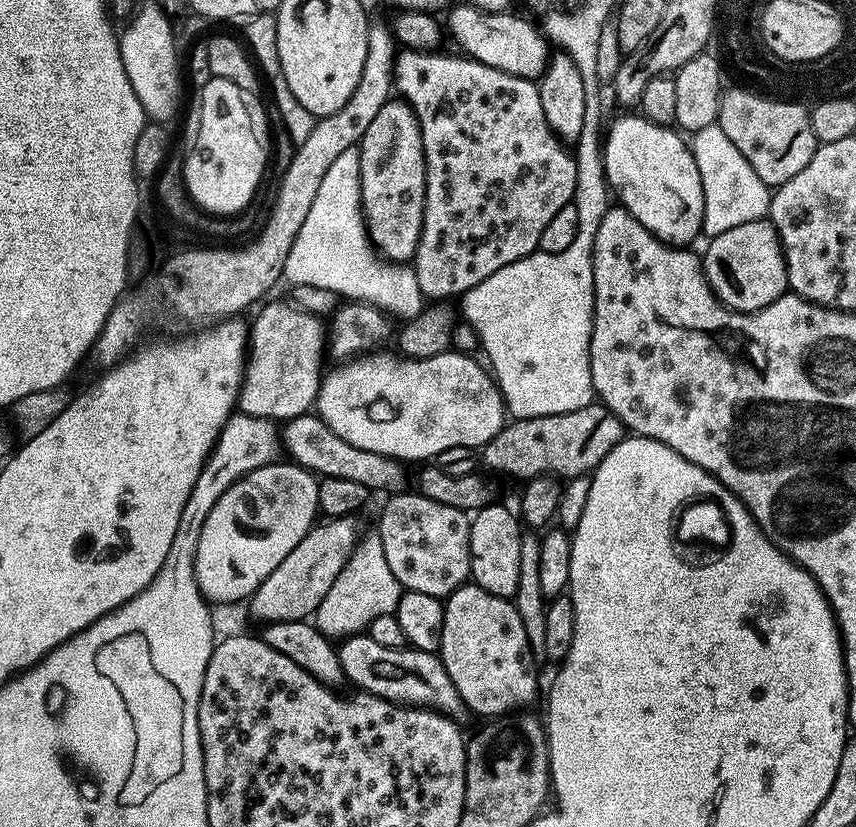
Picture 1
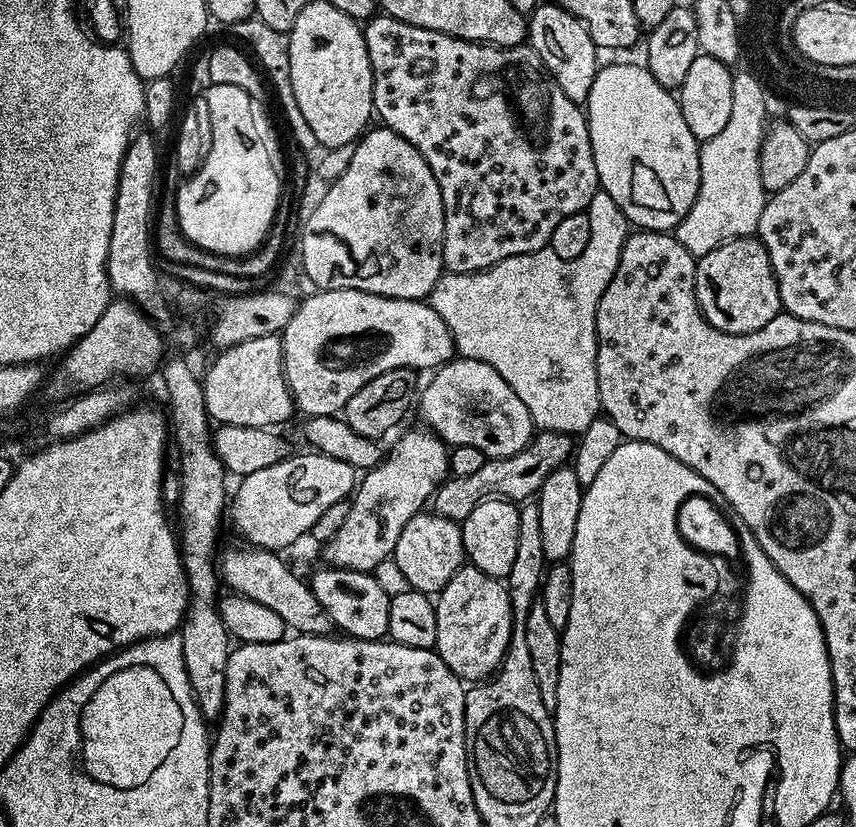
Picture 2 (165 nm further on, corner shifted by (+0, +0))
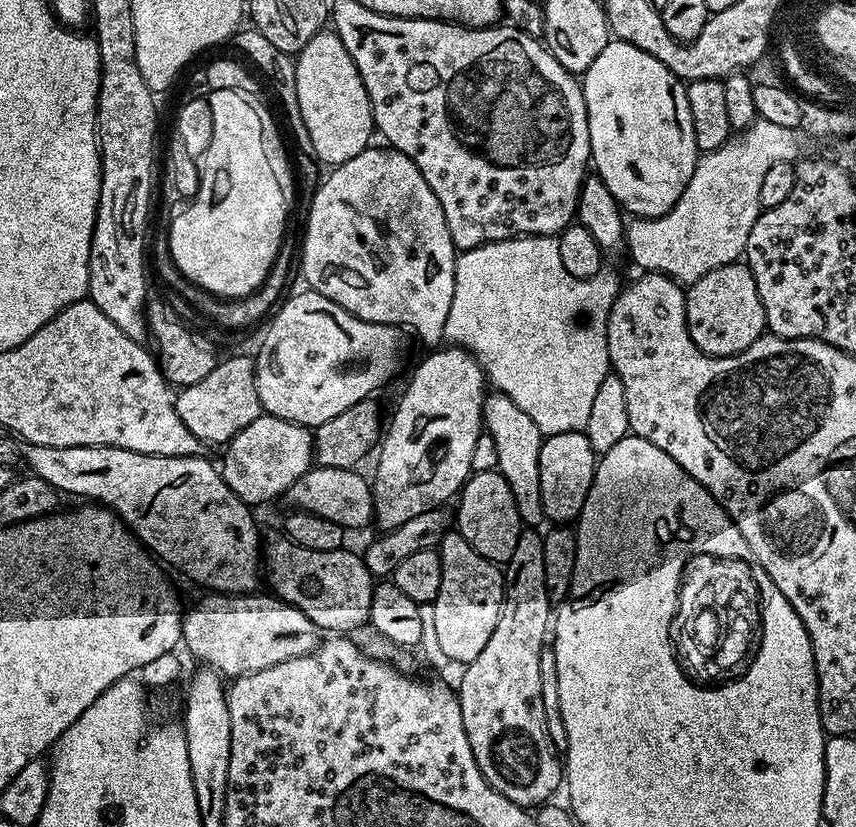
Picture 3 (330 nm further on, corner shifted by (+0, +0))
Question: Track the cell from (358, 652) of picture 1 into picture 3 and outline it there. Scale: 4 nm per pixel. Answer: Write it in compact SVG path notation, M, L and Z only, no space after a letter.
M24 444L22 460L31 475L50 482L50 486L61 494L84 496L85 501L99 502L112 509L132 535L144 545L157 561L165 565L173 564L180 572L185 572L204 590L216 594L252 594L257 591L256 571L262 568L262 539L256 529L253 509L244 504L226 486L219 467L211 464L204 456L183 456L166 458L138 454L134 450L103 448L102 446L38 446Z

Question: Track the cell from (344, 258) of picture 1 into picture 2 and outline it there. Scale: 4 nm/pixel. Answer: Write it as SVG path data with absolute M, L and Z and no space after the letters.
M613 214L613 216L596 216L592 229L590 230L590 246L582 250L582 254L573 260L563 260L554 254L551 248L543 248L530 254L518 254L498 262L481 272L471 272L470 274L458 274L457 272L445 271L438 278L430 297L430 303L434 311L446 322L446 326L452 331L452 337L456 343L456 351L465 360L477 360L486 362L506 378L510 390L526 402L526 410L530 410L530 418L537 429L545 432L567 432L569 434L579 434L590 426L598 418L601 411L600 399L598 398L598 378L596 377L596 307L610 282L614 278L614 270L618 270L618 258L622 258L622 246L628 241L630 235L630 225L623 216Z

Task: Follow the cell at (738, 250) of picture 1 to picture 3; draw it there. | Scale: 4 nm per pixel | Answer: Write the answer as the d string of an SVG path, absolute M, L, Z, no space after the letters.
M747 263L718 266L718 270L702 274L702 278L687 289L684 301L690 338L694 346L708 356L733 356L749 348L759 336L765 335L762 298L758 298L758 286Z

